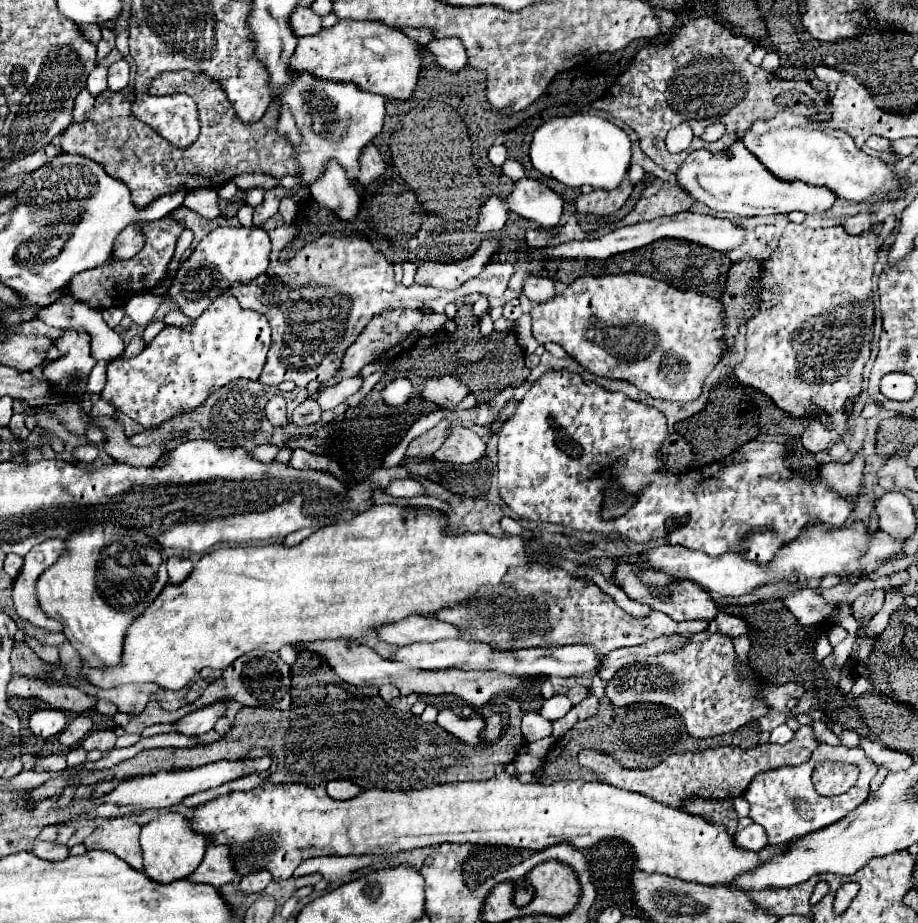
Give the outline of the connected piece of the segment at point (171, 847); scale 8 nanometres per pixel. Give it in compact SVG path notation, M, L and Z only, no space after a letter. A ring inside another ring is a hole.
M180 813L160 815L158 819L144 825L140 845L144 851L144 873L156 883L172 883L178 879L186 879L188 875L192 875L192 871L198 869L206 853L206 839L192 833L186 817Z

